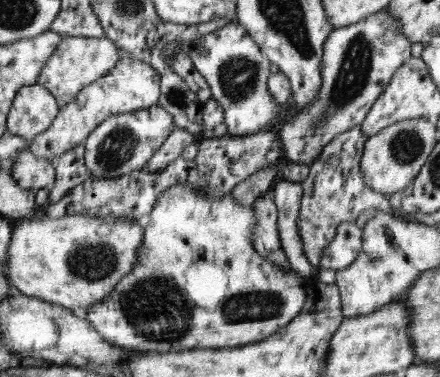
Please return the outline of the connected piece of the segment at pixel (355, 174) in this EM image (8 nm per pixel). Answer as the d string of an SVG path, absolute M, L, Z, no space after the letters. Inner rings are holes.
M362 124L351 126L349 131L337 136L324 147L323 153L310 165L310 172L302 181L304 197L300 203L300 234L304 251L313 267L317 269L323 251L333 241L341 222L355 222L355 219L367 209L378 209L379 212L390 215L398 213L398 210L387 200L389 195L373 192L364 182L360 170L360 159L367 139L368 136L363 133Z

